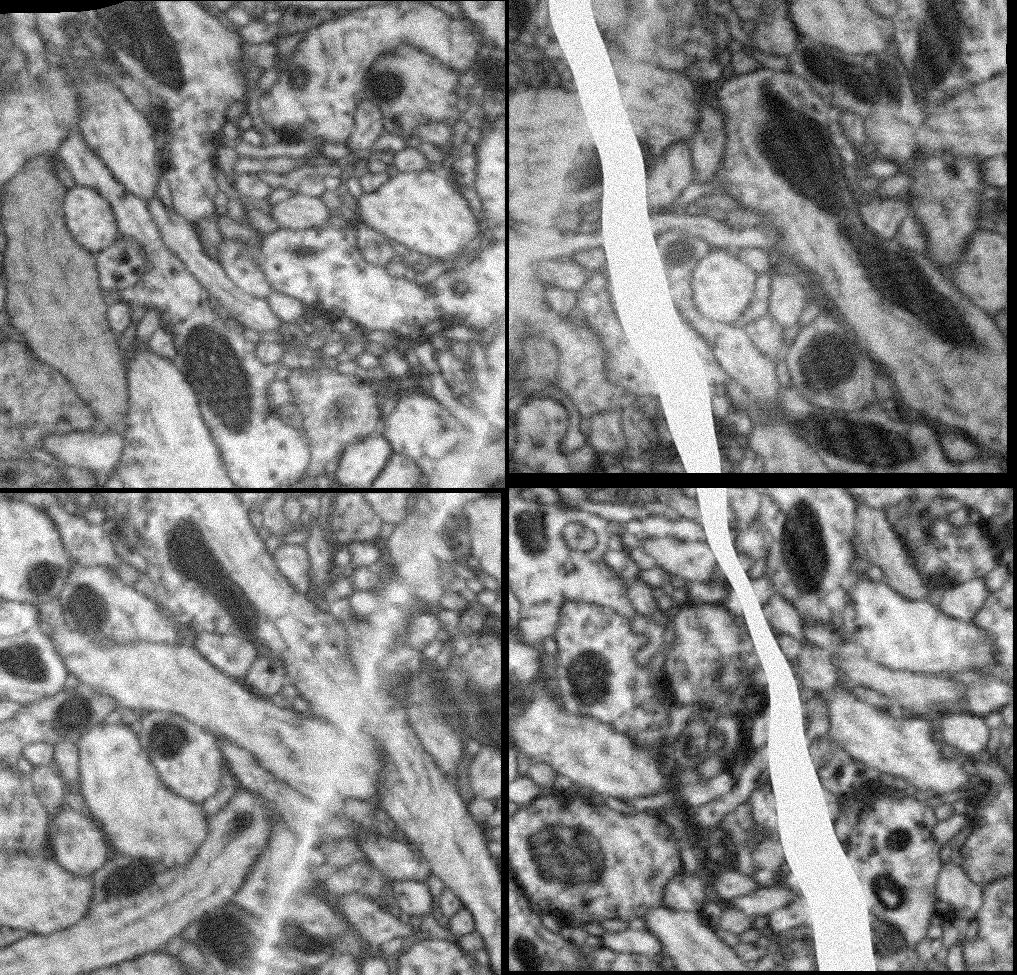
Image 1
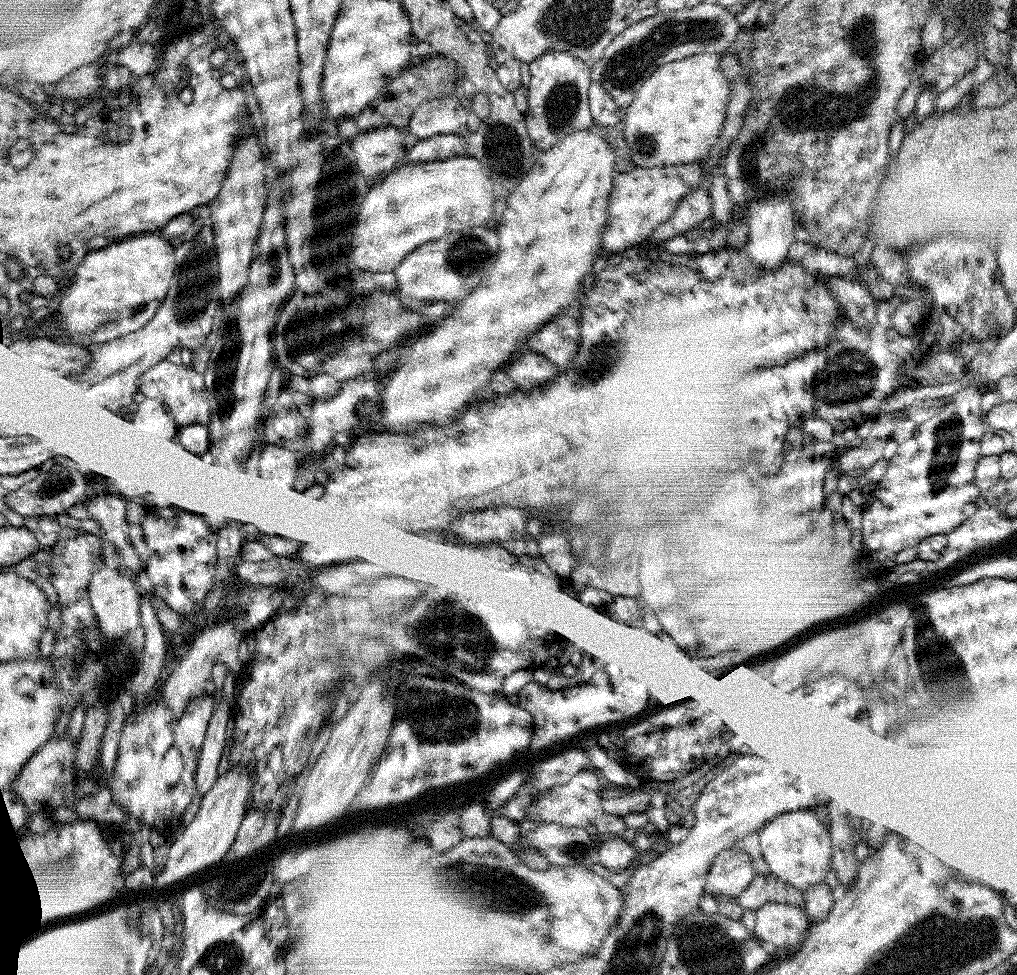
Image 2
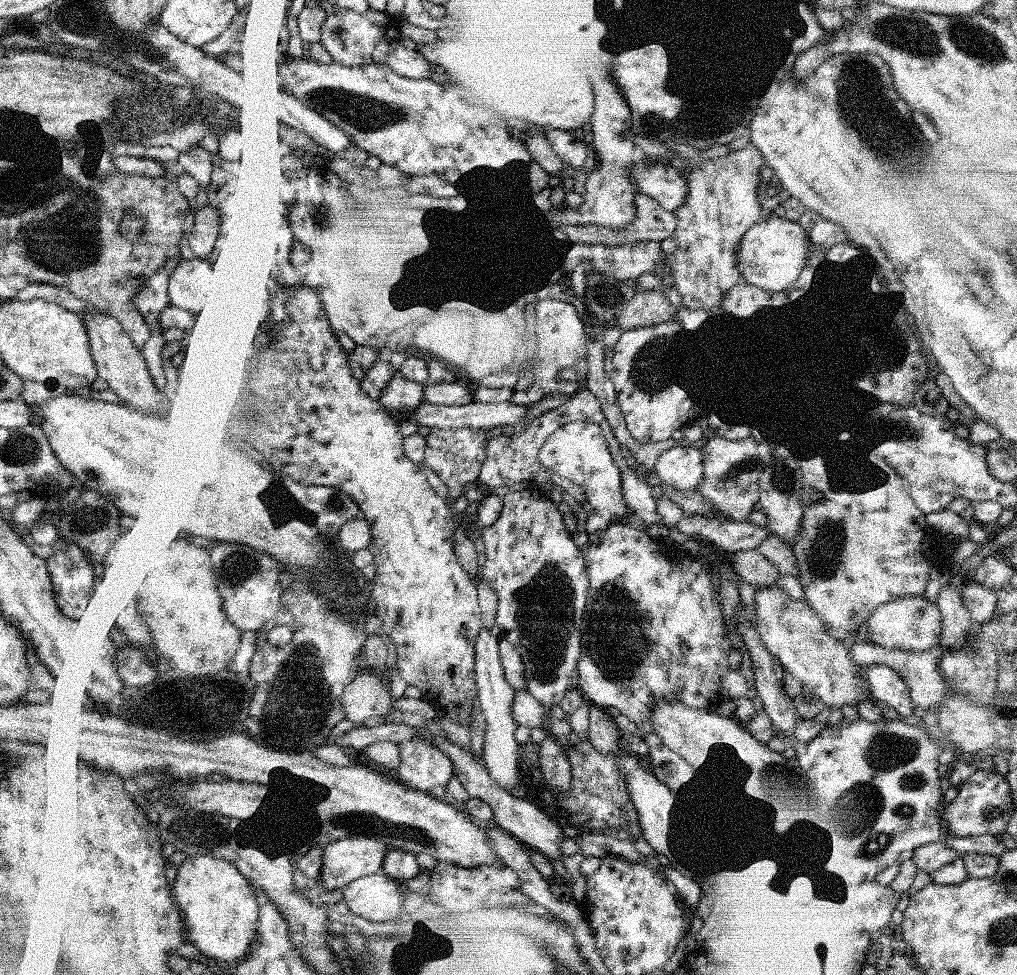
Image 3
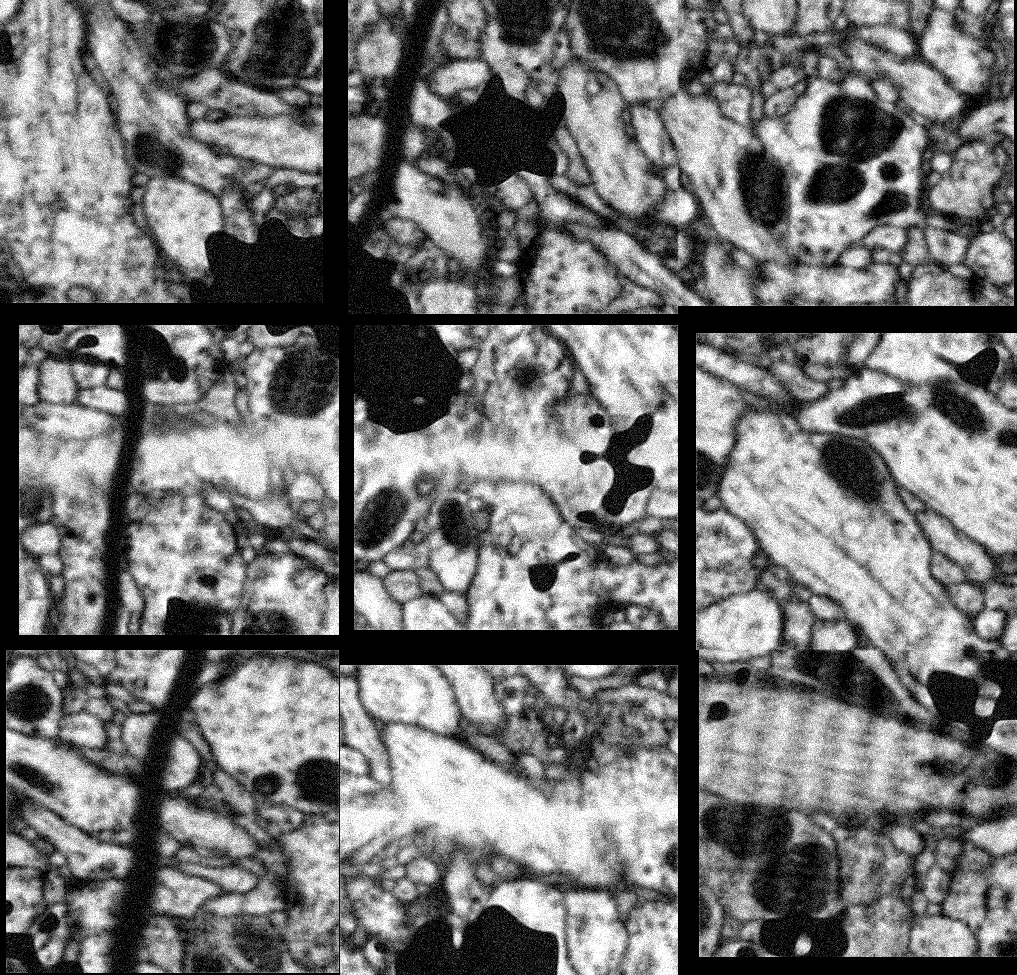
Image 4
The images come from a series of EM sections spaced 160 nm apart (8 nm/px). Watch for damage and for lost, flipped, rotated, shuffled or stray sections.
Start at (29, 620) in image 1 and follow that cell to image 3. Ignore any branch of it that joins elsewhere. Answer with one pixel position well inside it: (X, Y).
(18, 413)

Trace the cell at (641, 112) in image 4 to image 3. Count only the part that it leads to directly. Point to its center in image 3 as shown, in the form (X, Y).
(675, 771)

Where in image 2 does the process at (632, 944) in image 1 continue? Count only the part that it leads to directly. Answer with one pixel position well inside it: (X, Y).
(206, 772)

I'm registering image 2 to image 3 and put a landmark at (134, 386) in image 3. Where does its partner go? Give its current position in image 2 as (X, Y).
(650, 200)

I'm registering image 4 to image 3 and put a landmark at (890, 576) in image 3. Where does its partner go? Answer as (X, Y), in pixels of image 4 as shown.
(546, 607)

